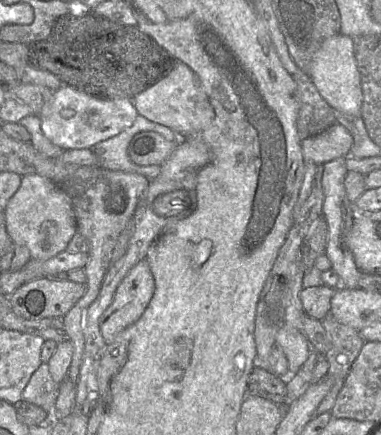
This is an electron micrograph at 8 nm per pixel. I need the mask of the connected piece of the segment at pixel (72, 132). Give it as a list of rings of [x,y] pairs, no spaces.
[[[69,85],[53,91],[40,114],[45,136],[63,150],[91,148],[130,127],[138,112],[132,99],[99,99]]]

